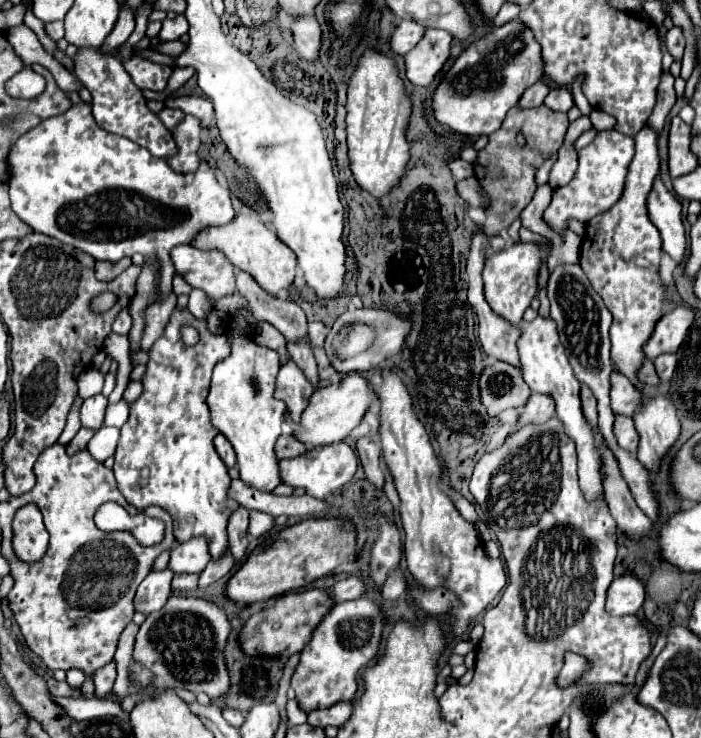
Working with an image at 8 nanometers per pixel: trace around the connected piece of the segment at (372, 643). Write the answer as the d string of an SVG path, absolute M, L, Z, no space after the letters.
M354 599L332 605L332 609L314 629L310 643L300 653L300 663L292 675L292 689L304 711L324 709L336 701L350 701L356 693L360 671L376 657L384 627L380 605L368 599Z

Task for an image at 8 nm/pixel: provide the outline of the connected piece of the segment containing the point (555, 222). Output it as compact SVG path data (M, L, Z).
M616 129L600 131L590 145L578 151L578 171L574 179L564 185L554 189L552 203L548 205L544 213L544 221L554 229L554 231L564 231L568 219L578 219L578 221L590 221L592 217L604 213L610 209L618 199L620 193L624 191L624 181L628 173L628 165L634 157L634 139L622 135Z

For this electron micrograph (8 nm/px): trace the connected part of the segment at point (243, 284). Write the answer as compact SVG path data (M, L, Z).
M236 269L236 287L248 301L248 311L260 321L274 325L286 341L308 341L308 321L304 311L290 299L272 297L244 271Z

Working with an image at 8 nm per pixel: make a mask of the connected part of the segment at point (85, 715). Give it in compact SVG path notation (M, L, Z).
M52 697L74 721L94 719L100 715L114 715L114 717L128 717L128 713L112 703L112 701L98 701L98 699L66 699L66 697Z

